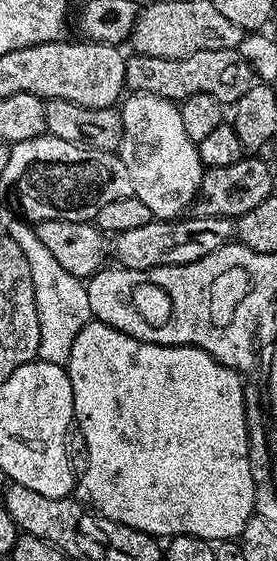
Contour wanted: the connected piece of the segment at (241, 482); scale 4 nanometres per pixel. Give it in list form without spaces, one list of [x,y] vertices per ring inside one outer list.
[[[99,321],[87,323],[78,337],[74,337],[74,347],[70,349],[70,357],[66,364],[66,370],[70,377],[70,385],[74,393],[74,409],[72,410],[74,416],[75,426],[80,428],[82,437],[86,437],[86,453],[88,454],[88,464],[86,469],[79,472],[78,475],[78,495],[85,504],[93,512],[103,513],[104,516],[112,521],[118,521],[122,525],[130,525],[139,531],[145,531],[148,535],[155,535],[157,537],[171,537],[174,535],[193,535],[194,537],[202,537],[203,539],[211,539],[219,541],[221,539],[236,539],[246,525],[246,521],[251,519],[255,510],[256,502],[254,501],[254,493],[256,486],[254,485],[254,477],[250,473],[250,457],[248,456],[248,424],[250,422],[250,412],[246,406],[246,394],[244,395],[244,383],[241,372],[233,371],[232,368],[222,365],[214,358],[213,355],[207,355],[201,347],[164,347],[160,343],[144,343],[140,339],[130,337],[126,333],[122,333],[118,329],[114,329],[110,325]]]

